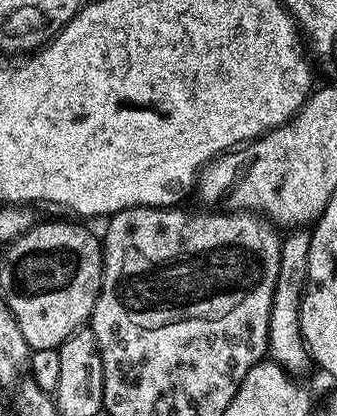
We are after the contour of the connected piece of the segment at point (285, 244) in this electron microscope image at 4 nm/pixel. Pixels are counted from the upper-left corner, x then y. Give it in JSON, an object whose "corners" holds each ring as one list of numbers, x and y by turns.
{"corners":[[295,230,286,236,289,237,281,240,279,274,271,302,267,352,284,372,294,378,300,378,308,368,311,368,309,347,305,345,305,338,301,333,301,299,304,298,309,283,309,251,313,237,305,230]]}

